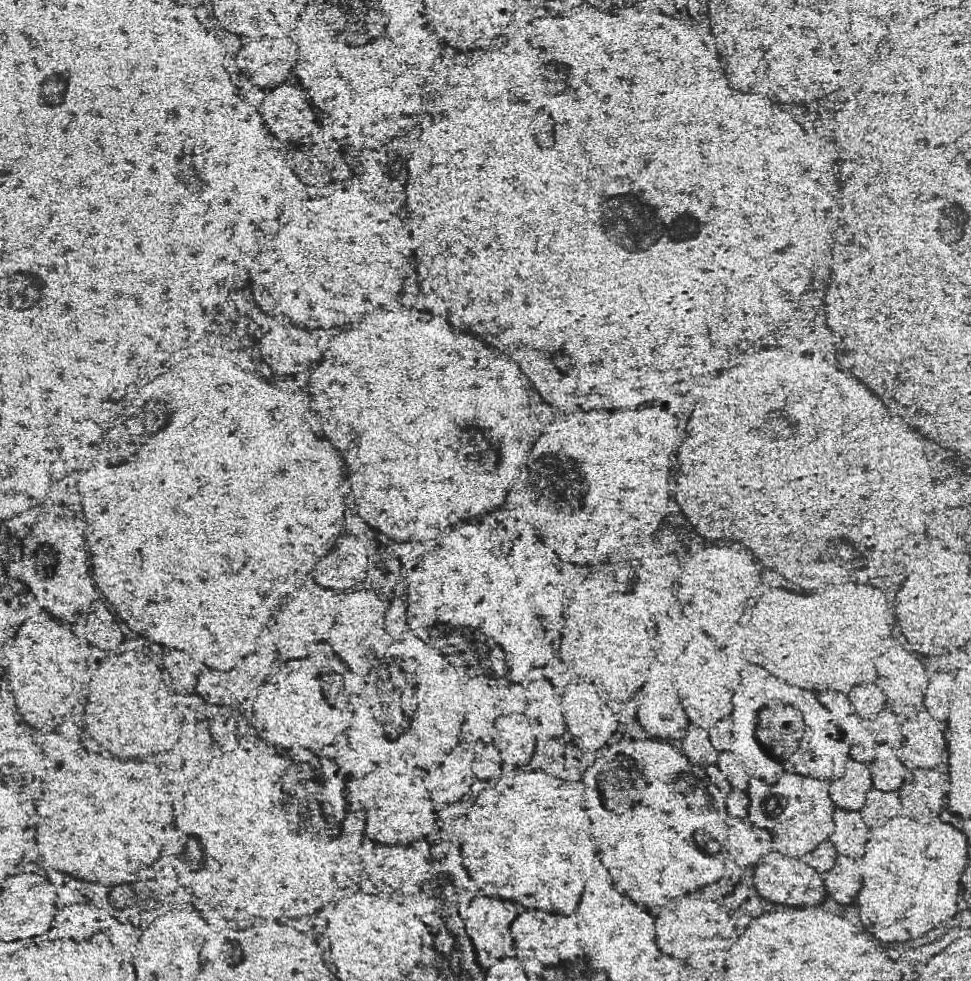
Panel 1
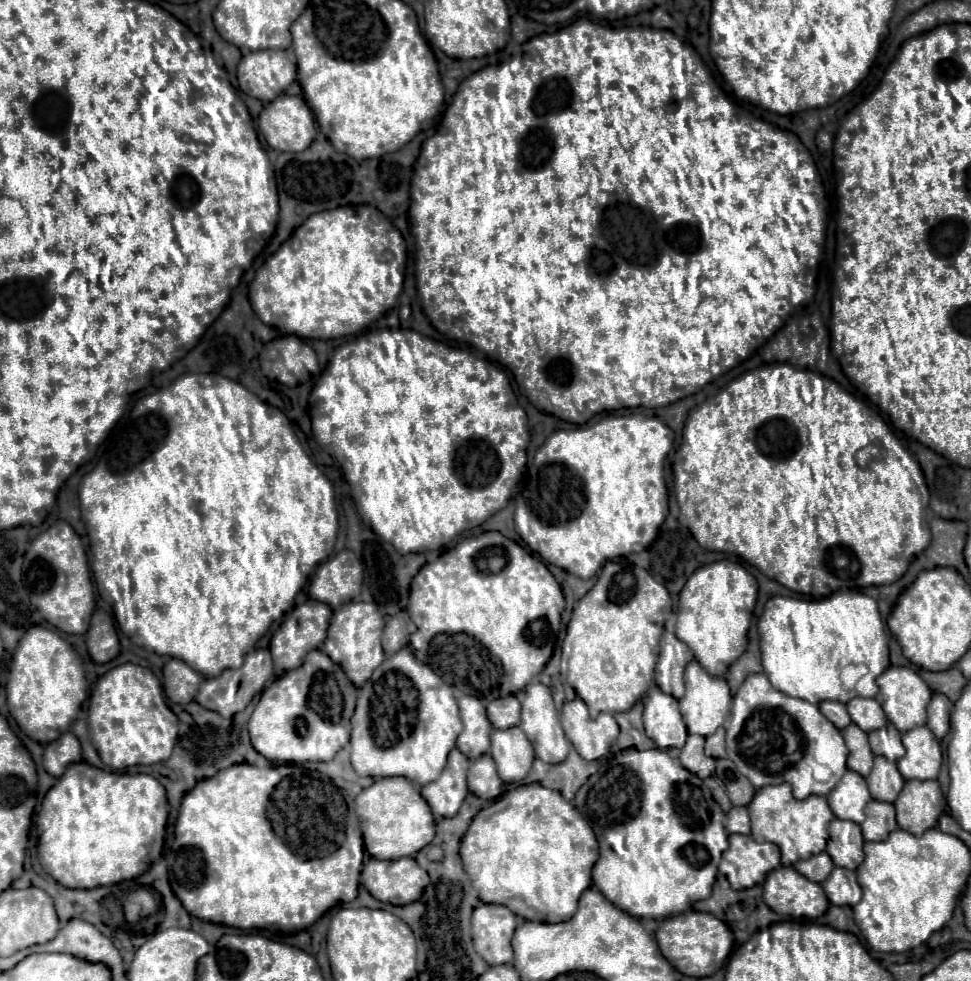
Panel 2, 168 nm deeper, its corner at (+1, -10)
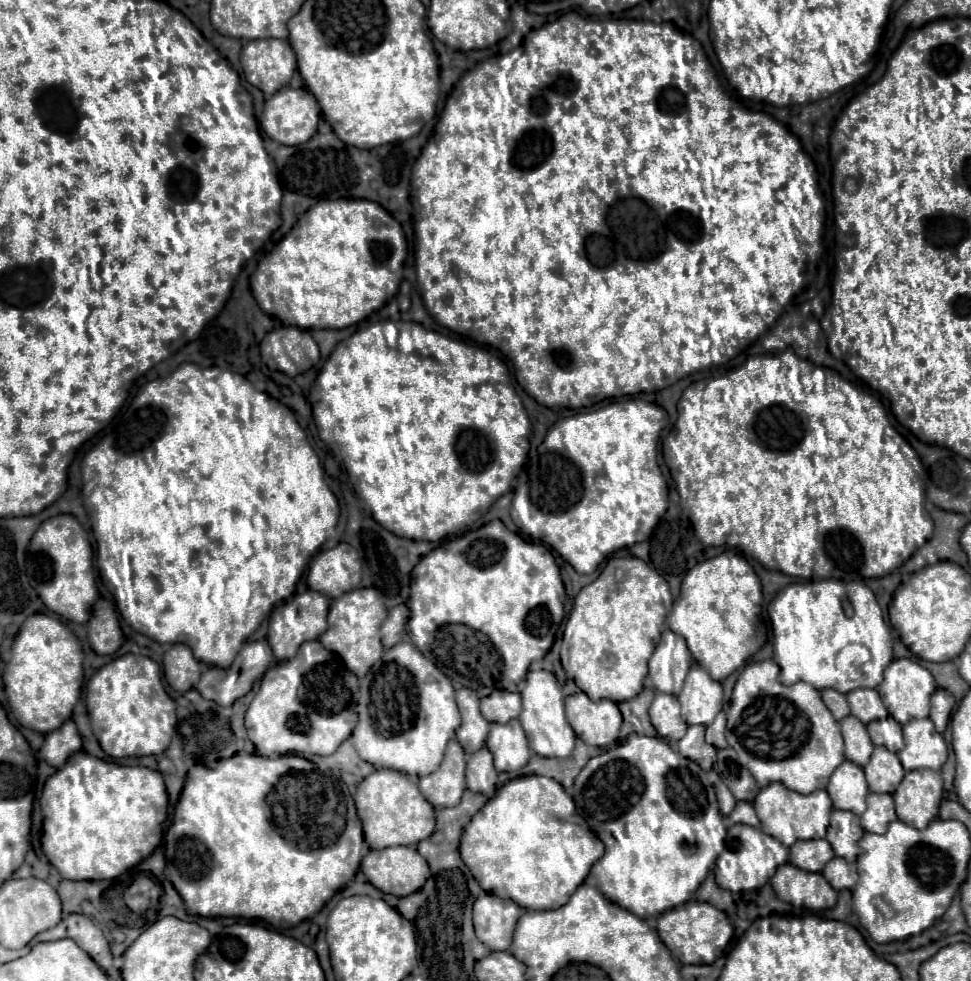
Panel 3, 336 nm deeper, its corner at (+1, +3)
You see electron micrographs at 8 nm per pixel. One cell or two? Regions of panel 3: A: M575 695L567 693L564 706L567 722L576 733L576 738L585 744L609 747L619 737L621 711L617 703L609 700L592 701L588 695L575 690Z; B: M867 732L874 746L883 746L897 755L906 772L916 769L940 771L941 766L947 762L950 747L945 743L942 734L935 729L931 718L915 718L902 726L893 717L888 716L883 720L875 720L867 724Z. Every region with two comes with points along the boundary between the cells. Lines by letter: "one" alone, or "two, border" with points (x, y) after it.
A: one
B: two, border (902, 726), (904, 744), (895, 753)

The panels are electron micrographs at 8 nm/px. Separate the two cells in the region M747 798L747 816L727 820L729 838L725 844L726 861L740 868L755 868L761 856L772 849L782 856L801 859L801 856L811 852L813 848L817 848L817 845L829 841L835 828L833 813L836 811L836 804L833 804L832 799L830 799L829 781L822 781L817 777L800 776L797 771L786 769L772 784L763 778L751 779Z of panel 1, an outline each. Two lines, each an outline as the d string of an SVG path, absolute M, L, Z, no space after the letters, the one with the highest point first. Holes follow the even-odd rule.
M786 769L772 784L763 778L751 779L747 798L745 819L752 827L770 833L773 850L782 856L801 859L801 856L817 848L817 845L829 841L835 828L833 813L836 804L830 799L829 781L800 776L797 771Z
M745 818L727 820L729 838L725 844L726 861L740 868L755 868L764 853L772 851L772 837L754 828Z

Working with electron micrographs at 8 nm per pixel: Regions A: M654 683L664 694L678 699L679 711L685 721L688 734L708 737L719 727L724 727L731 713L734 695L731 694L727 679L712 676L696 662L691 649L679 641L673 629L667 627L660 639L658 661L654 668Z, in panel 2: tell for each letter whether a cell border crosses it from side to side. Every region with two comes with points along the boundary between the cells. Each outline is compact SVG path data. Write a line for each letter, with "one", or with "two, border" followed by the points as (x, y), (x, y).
A: two, border (694, 659), (683, 671), (684, 692), (680, 699)

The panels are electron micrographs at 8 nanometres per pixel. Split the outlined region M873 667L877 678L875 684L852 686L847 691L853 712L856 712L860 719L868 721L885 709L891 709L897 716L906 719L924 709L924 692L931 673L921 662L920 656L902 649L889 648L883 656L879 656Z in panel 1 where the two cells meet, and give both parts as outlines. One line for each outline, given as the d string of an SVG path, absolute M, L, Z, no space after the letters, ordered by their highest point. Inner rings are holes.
M889 648L883 656L879 656L873 667L877 678L875 683L884 690L887 709L891 709L902 719L919 714L924 709L924 692L928 687L931 673L921 662L920 656L902 649Z
M878 684L857 685L848 689L848 698L852 703L853 712L860 719L868 721L879 712L887 709L887 700L883 688Z

